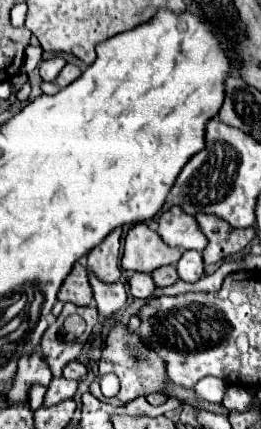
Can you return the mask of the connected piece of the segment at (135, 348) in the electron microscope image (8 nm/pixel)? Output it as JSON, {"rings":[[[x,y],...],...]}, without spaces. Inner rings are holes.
{"rings":[[[115,325],[111,331],[109,331],[109,337],[107,337],[107,343],[105,343],[105,349],[103,349],[103,355],[101,355],[101,361],[99,361],[99,373],[95,377],[95,381],[91,383],[91,393],[99,399],[99,401],[105,401],[105,403],[111,403],[111,405],[123,405],[125,401],[131,401],[139,395],[149,395],[149,393],[163,393],[163,385],[165,385],[165,375],[163,375],[163,359],[155,359],[155,355],[151,355],[151,351],[147,351],[147,347],[143,347],[143,341],[135,335],[135,331],[127,331],[125,325]],[[105,373],[115,373],[121,381],[121,389],[115,397],[107,399],[103,397],[101,389],[99,389],[99,381]]]}

